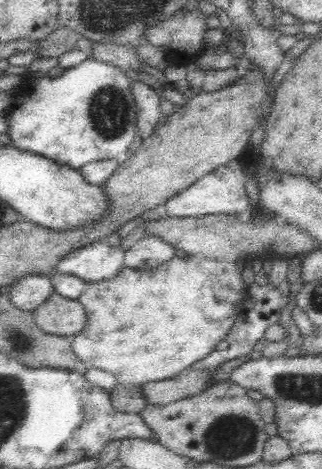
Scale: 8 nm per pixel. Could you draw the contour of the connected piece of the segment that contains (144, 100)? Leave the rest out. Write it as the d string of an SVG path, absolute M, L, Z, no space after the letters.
M131 80L131 88L137 110L137 134L140 134L142 142L152 137L155 129L159 127L158 120L162 117L160 108L161 97L151 86L144 82Z

